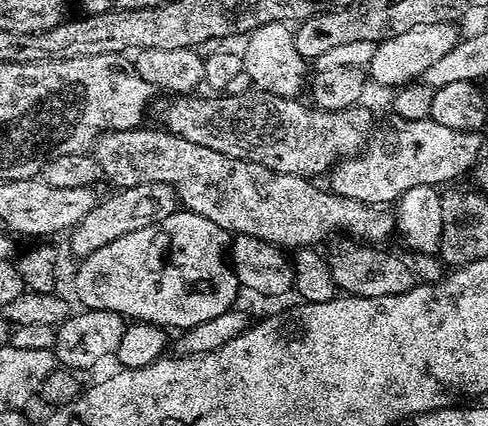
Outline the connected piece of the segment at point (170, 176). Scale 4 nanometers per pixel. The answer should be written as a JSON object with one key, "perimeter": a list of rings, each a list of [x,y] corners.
{"perimeter":[[[140,127],[129,131],[110,129],[95,141],[93,156],[97,163],[101,163],[104,178],[108,182],[111,180],[115,189],[141,187],[141,183],[169,183],[174,187],[179,204],[186,212],[196,213],[217,223],[217,227],[226,229],[228,234],[253,235],[253,239],[265,239],[284,251],[296,251],[307,246],[319,247],[326,237],[334,238],[335,232],[363,243],[383,243],[390,233],[396,232],[396,214],[390,208],[345,199],[331,192],[330,188],[318,189],[314,180],[269,171],[269,167],[261,167],[261,163],[249,163],[245,159],[221,155],[221,151],[212,151],[209,147],[189,143],[189,139],[181,139],[162,127],[147,128]]]}

